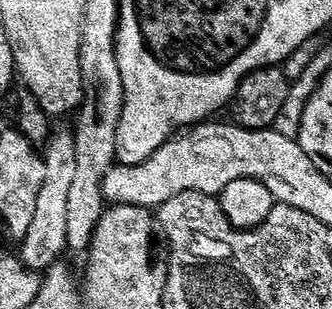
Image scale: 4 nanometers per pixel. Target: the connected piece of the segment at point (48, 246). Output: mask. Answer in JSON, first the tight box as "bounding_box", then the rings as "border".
{"bounding_box":[20,135,76,274],"border":[[[51,135],[50,143],[44,149],[44,159],[46,161],[44,186],[40,186],[40,198],[36,198],[36,211],[32,218],[32,226],[28,226],[28,234],[20,242],[22,265],[39,274],[45,273],[46,269],[62,258],[62,252],[67,251],[68,189],[72,187],[76,174],[76,146],[73,135]]]}

